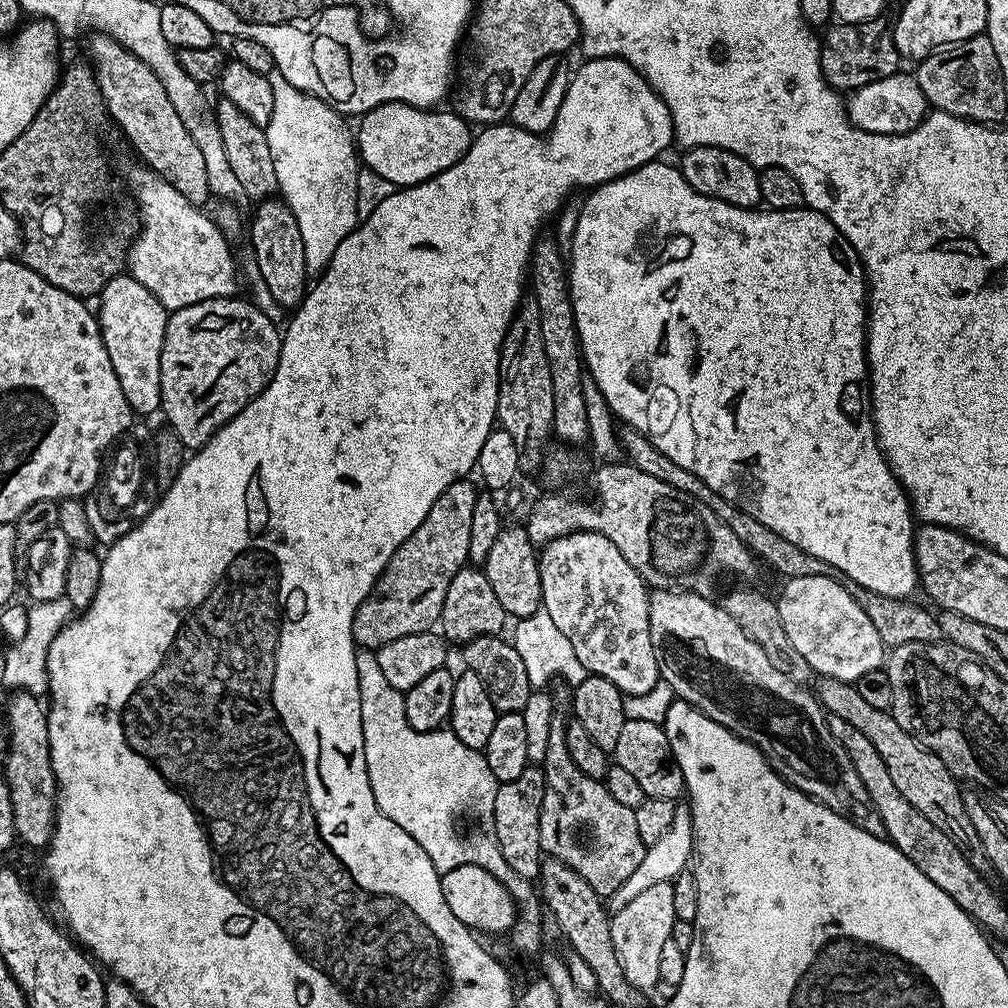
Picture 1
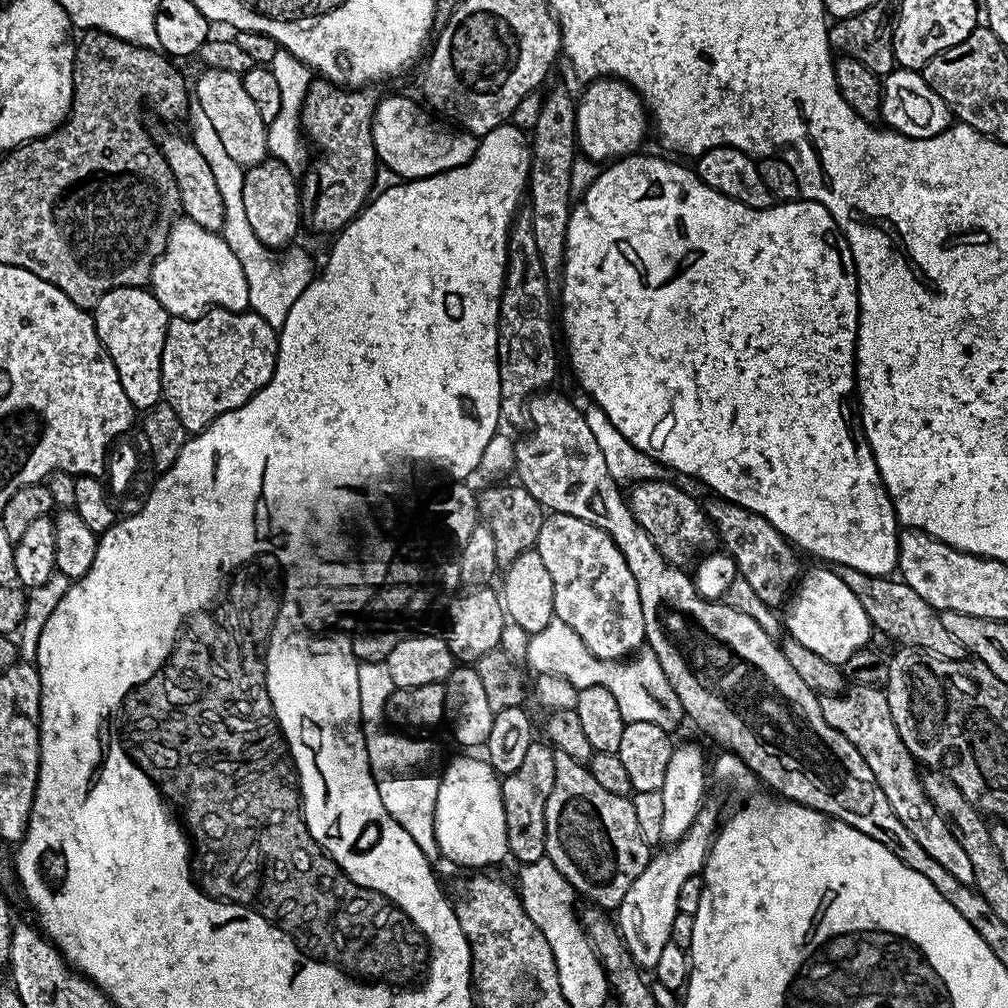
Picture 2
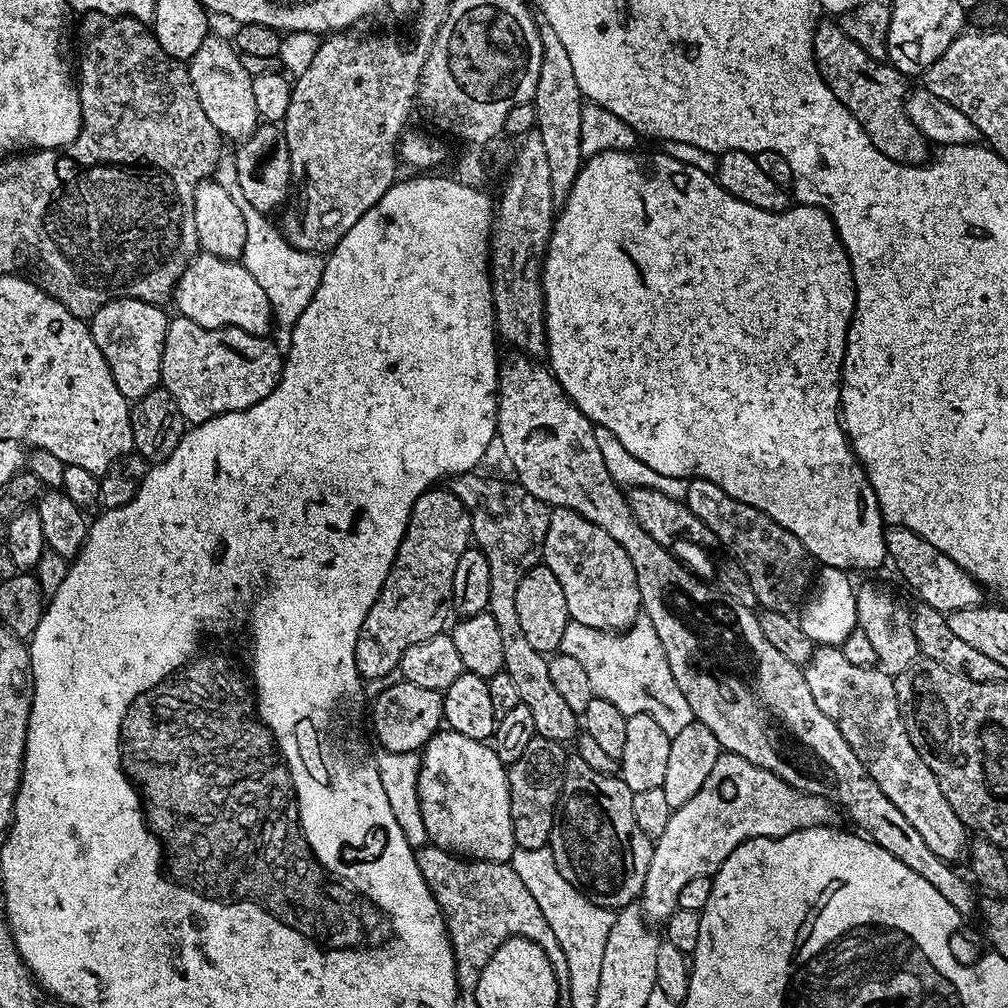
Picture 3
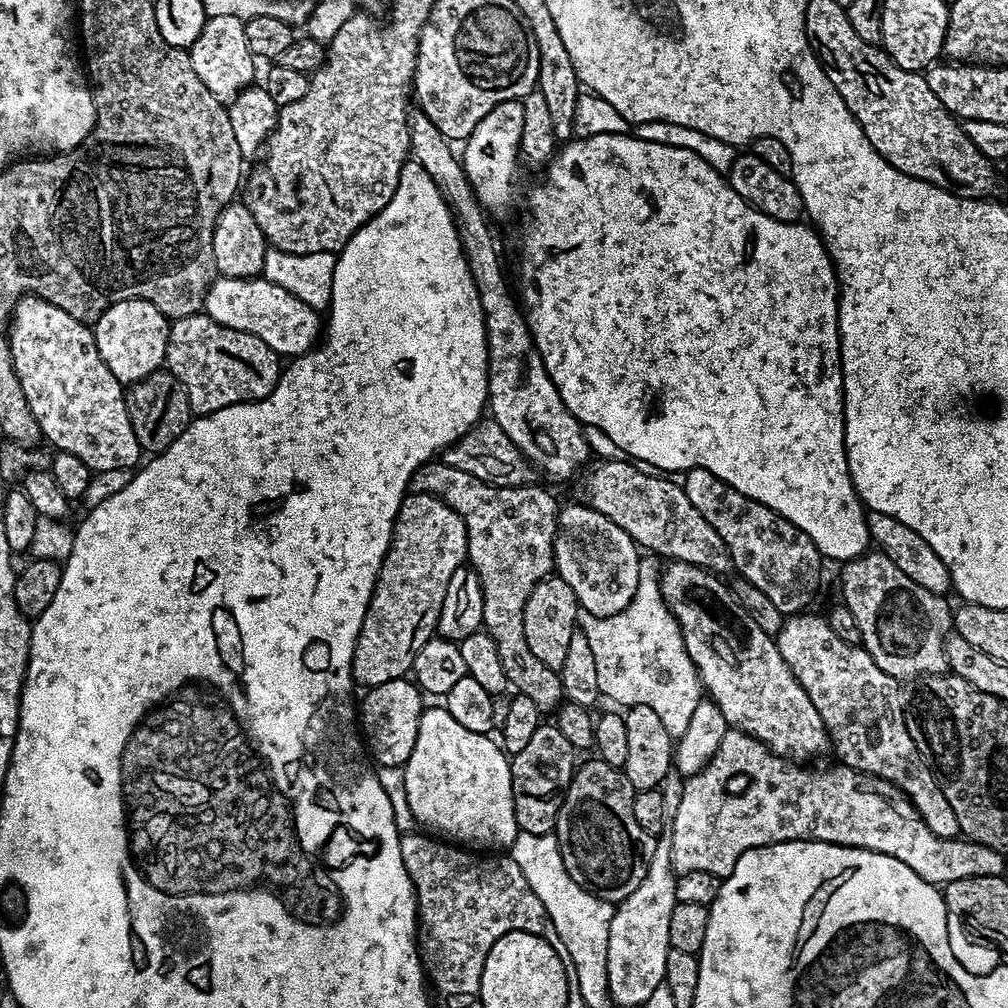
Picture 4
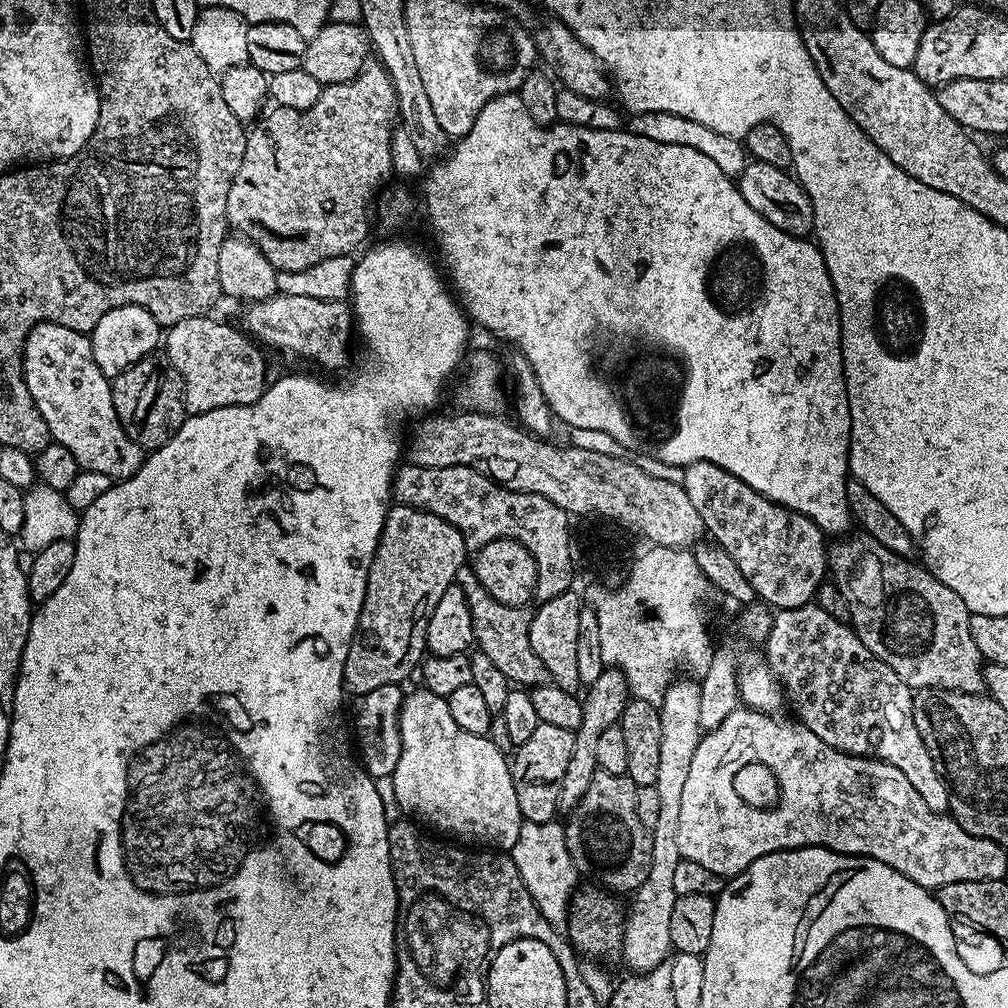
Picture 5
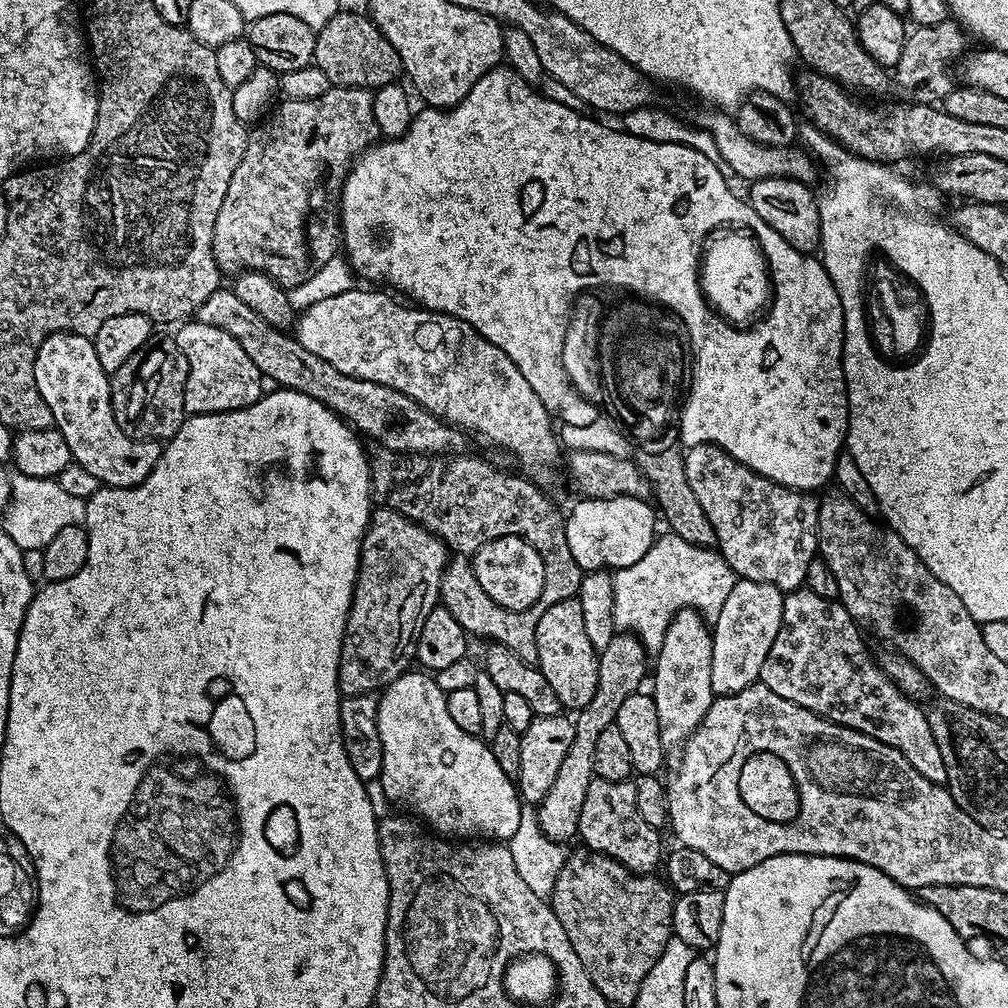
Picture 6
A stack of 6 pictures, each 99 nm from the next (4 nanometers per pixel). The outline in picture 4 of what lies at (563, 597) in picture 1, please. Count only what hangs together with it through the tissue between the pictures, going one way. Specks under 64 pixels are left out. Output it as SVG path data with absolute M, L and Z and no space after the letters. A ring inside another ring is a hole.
M583 502L568 504L559 509L556 517L556 566L555 575L566 582L576 595L577 605L587 615L609 616L618 614L630 606L630 598L634 598L634 590L638 590L638 578L640 577L641 549L632 541L630 534L622 530L606 514L598 514L598 510L589 508Z

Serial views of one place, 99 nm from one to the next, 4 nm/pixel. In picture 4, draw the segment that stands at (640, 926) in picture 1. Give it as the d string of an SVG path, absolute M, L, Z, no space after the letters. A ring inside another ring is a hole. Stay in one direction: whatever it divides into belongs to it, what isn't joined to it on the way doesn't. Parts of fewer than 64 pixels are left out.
M730 730L708 764L684 780L682 802L670 822L673 868L677 873L706 870L723 878L746 850L787 840L817 840L898 858L937 886L958 878L1005 875L1005 853L967 838L947 840L934 834L907 796L888 780L835 767L811 772L808 766L776 756L761 740Z

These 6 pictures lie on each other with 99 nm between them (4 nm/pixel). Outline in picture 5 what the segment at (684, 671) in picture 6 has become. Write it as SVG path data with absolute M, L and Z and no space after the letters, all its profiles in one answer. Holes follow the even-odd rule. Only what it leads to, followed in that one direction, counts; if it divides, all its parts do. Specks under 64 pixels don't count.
M677 678L668 687L663 702L658 706L662 718L662 747L655 786L658 790L660 809L658 822L650 829L650 874L646 874L646 882L642 882L642 886L636 889L636 901L633 902L632 908L630 904L624 921L622 960L625 960L632 967L631 971L636 974L657 968L669 959L673 951L670 942L670 913L674 911L677 898L674 890L674 869L682 858L678 850L678 818L682 811L682 790L690 774L690 762L694 759L694 750L698 750L702 735L698 716L698 710L701 709L699 694L700 686L695 679L692 681Z

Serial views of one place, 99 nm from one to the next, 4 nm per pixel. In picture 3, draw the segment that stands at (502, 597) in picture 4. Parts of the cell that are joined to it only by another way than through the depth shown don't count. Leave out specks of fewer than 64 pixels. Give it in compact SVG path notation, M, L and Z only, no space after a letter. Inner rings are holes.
M471 471L451 477L450 491L459 498L462 506L466 506L472 519L472 540L475 547L481 548L486 554L486 562L490 562L490 598L486 611L492 615L494 622L498 622L498 630L502 634L504 671L510 674L514 687L518 689L520 703L530 706L538 736L550 738L559 744L575 741L578 714L570 710L570 705L558 694L558 689L550 679L545 653L530 646L522 625L518 623L518 610L514 610L518 582L522 582L522 578L535 564L541 563L550 522L549 505L528 496L528 504L519 508L514 497L507 496L498 485L476 475L475 471Z

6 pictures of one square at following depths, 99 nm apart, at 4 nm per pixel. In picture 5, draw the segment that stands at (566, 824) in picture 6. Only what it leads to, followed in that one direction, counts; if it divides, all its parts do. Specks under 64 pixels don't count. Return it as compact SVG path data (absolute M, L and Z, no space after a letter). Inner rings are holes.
M605 667L604 672L598 674L598 679L587 685L582 696L582 726L578 726L578 730L575 732L574 754L570 754L570 763L566 765L566 774L562 774L562 782L558 786L561 809L576 808L582 794L586 794L590 781L598 771L598 757L595 756L594 749L598 747L598 741L602 738L602 730L619 724L620 715L628 705L629 699L628 683L617 668Z

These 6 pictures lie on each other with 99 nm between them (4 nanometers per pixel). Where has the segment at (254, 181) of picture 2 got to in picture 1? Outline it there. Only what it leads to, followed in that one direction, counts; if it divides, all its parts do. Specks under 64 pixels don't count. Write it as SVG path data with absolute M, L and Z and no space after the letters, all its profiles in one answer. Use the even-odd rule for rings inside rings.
M271 198L259 201L252 216L252 256L262 274L266 290L285 310L295 310L304 301L304 294L310 284L306 268L305 251L299 234L298 222L283 199Z

